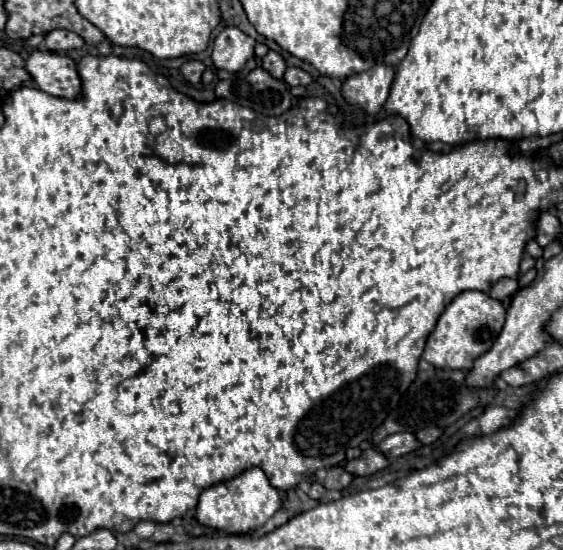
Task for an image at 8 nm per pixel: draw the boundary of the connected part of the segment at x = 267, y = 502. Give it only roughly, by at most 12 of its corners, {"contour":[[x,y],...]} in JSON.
{"contour":[[254,467],[204,489],[196,521],[250,533],[280,507]]}

